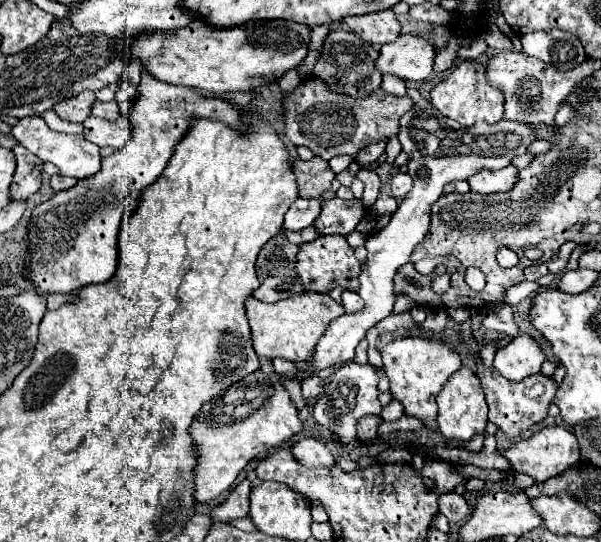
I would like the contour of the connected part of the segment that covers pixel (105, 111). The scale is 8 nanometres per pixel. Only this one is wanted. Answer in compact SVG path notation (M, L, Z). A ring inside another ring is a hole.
M96 100L92 106L92 114L98 118L106 118L106 120L116 120L120 116L120 106L116 100L110 102L100 102Z

